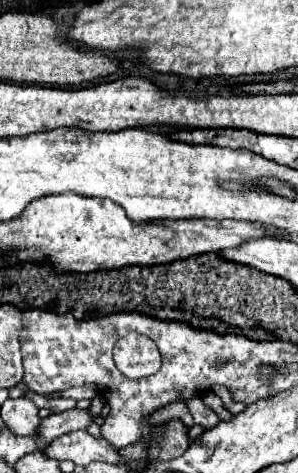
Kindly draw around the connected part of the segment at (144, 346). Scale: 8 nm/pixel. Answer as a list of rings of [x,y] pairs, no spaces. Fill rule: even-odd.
[[[139,333],[121,337],[113,349],[113,359],[119,371],[127,377],[147,377],[159,371],[161,355],[157,345]]]

